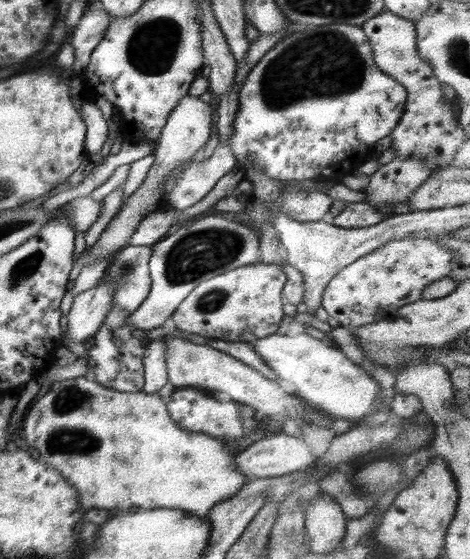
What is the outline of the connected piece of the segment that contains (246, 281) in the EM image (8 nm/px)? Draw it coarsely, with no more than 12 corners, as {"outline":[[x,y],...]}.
{"outline":[[256,262],[201,281],[171,315],[210,339],[275,334],[282,264]]}

